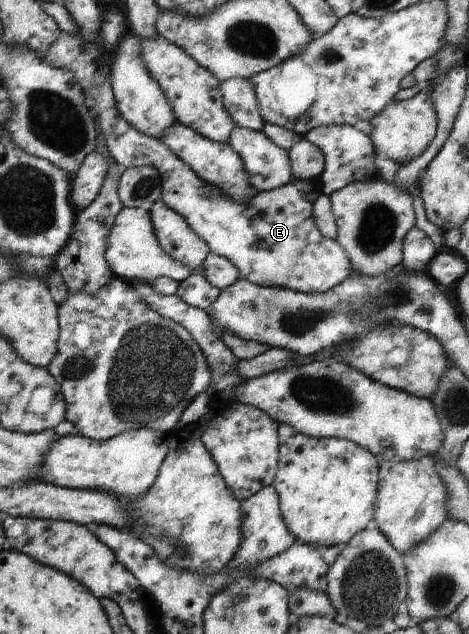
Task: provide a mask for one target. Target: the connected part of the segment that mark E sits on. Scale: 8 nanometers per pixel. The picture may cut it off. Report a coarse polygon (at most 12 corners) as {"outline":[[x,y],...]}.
{"outline":[[97,43],[70,71],[123,169],[153,167],[166,207],[262,287],[324,293],[350,275],[312,219],[314,180],[233,202],[118,113]]}

